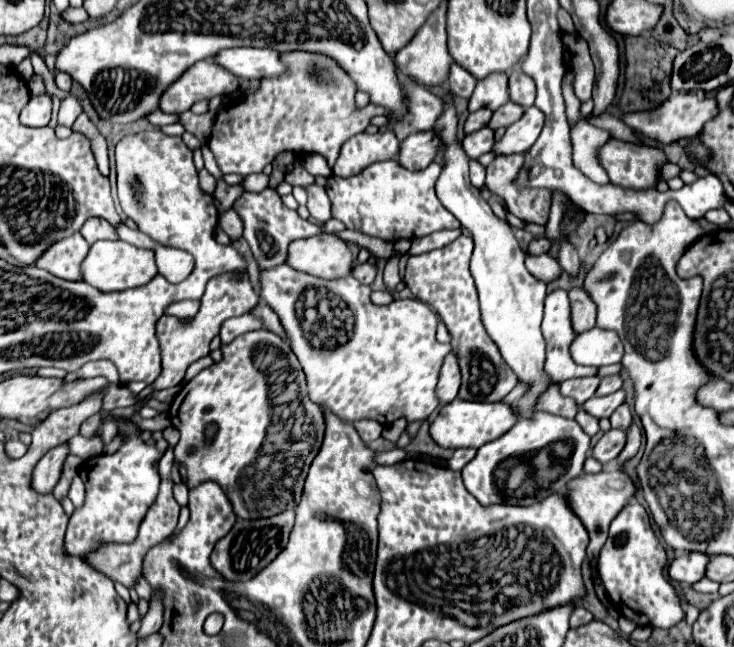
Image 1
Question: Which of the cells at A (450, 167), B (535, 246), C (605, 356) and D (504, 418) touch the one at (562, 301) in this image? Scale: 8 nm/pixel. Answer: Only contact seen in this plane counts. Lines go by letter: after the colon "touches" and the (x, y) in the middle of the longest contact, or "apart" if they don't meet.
A: touches (544, 340)
B: apart
C: touches (573, 358)
D: apart

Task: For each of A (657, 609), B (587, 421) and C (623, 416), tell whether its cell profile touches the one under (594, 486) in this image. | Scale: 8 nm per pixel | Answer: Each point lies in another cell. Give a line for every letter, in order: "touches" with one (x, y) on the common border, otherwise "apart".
A: touches (608, 531)
B: apart
C: apart

